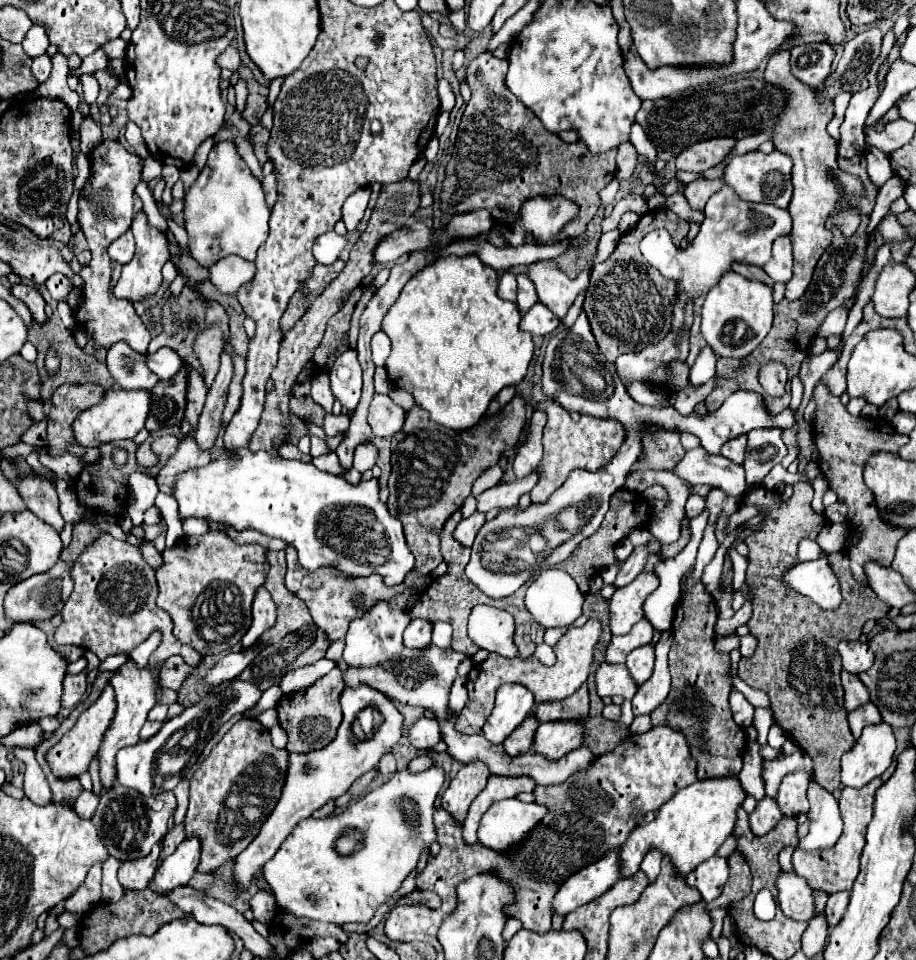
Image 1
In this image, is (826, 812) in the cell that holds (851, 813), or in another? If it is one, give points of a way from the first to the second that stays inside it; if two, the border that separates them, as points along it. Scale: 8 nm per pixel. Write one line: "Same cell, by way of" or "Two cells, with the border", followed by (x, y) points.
Two cells, with the border (817, 851), (832, 848), (836, 841), (839, 841), (840, 835), (843, 833), (844, 824), (840, 815), (838, 800)

